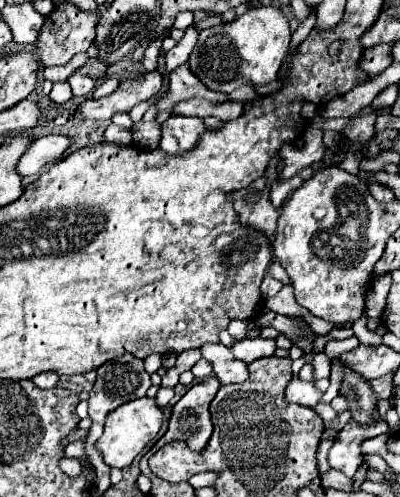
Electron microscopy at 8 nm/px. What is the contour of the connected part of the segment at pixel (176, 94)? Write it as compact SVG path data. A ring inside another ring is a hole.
M188 63L178 65L170 75L172 75L172 81L170 81L168 95L164 95L162 101L156 103L160 109L172 107L172 105L176 105L184 99L192 99L192 97L202 97L202 99L210 99L210 101L226 101L224 93L206 89L206 85L202 85L202 81L198 81L198 77L190 71Z

